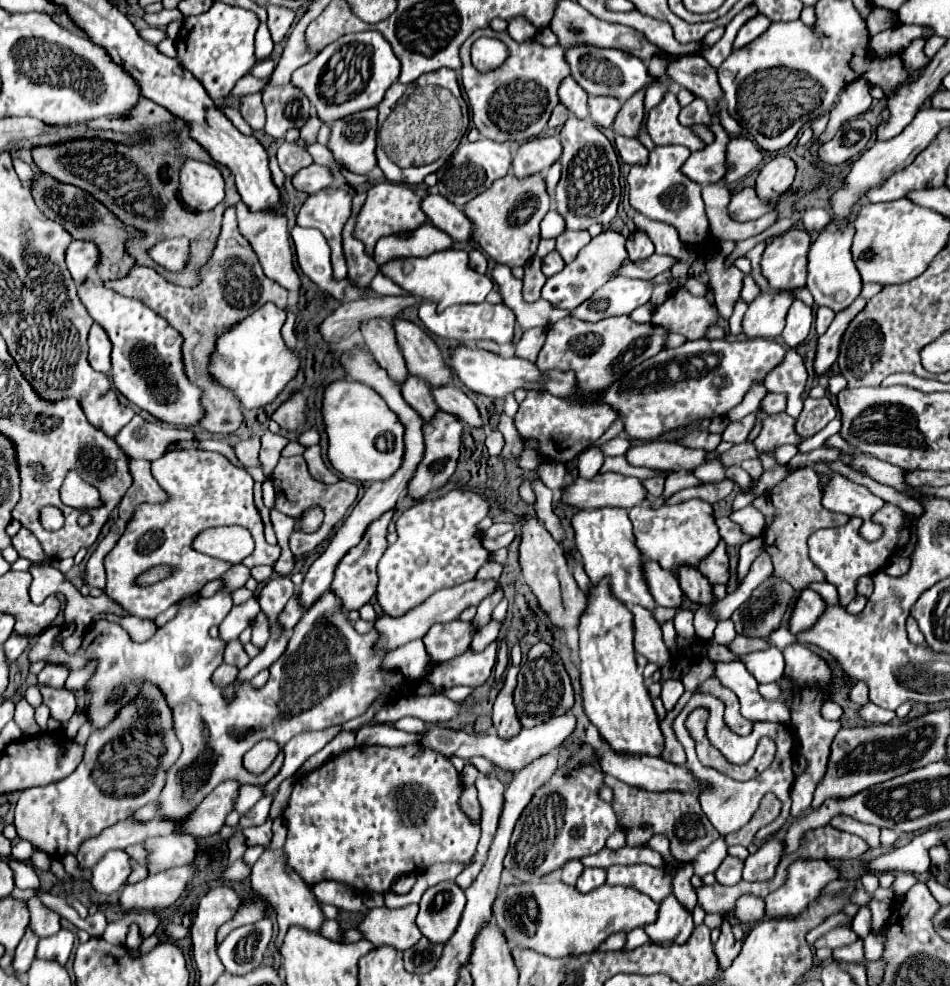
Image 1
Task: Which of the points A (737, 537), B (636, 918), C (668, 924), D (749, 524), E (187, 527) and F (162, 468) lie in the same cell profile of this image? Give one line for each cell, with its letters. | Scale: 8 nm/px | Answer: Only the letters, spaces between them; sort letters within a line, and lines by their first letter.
A
B
C
D
E F

